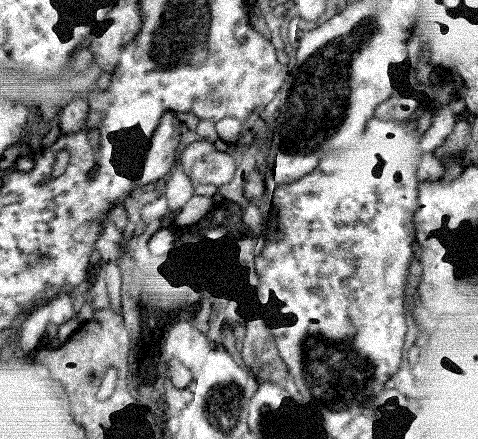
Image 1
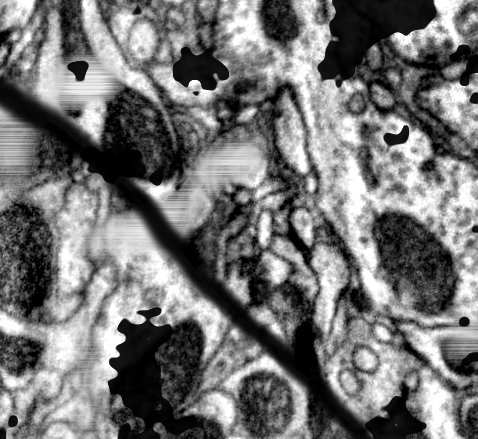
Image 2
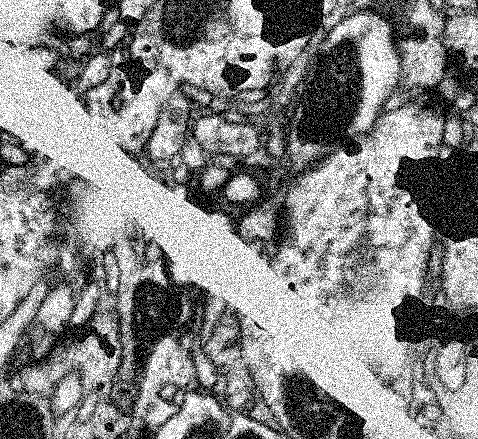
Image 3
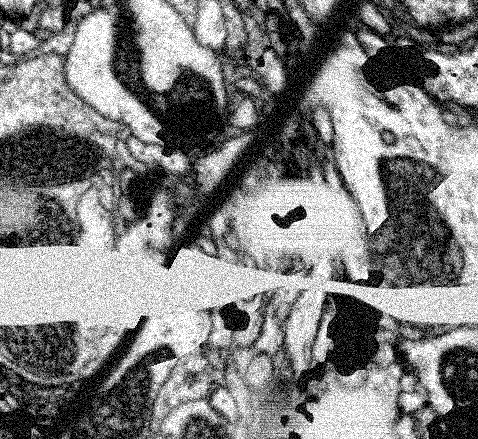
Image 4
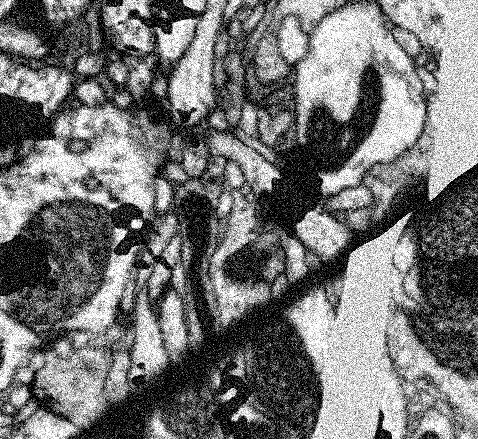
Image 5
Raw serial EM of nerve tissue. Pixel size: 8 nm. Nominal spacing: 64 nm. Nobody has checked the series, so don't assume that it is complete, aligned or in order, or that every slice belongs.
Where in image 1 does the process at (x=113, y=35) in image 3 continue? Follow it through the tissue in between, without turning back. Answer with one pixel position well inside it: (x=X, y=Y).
(x=79, y=84)

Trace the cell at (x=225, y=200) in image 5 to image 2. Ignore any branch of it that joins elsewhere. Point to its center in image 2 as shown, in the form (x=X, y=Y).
(x=264, y=236)

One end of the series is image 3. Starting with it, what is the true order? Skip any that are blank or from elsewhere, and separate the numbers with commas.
3, 1, 2, 4, 5

